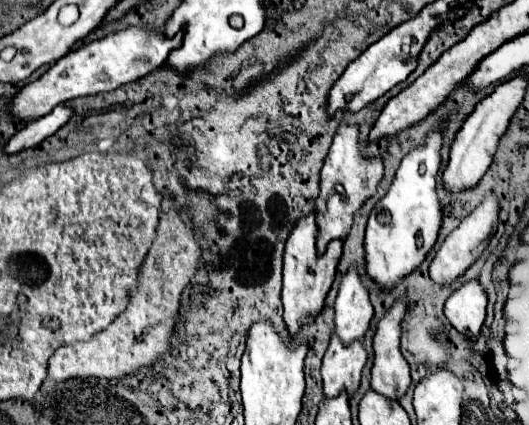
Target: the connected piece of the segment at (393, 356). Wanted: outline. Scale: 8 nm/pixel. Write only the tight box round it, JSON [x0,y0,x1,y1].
[371,298,411,400]

